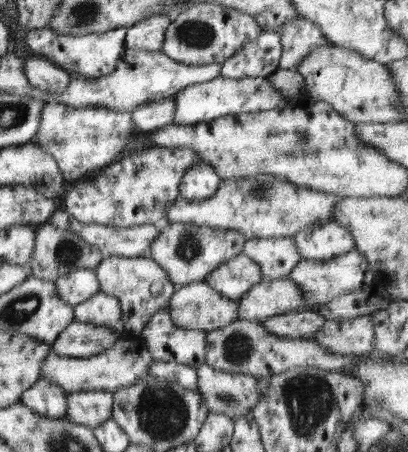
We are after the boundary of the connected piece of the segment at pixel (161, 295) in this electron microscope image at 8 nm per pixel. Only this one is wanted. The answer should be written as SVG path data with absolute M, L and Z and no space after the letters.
M115 255L105 256L100 265L94 269L100 283L100 290L104 294L114 296L120 302L122 320L125 324L126 336L140 336L144 325L161 309L168 306L168 301L177 286L170 281L164 272L149 256L125 258Z

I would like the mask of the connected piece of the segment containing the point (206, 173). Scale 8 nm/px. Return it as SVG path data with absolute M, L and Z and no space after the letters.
M199 162L185 171L178 185L179 196L189 201L210 198L220 186L221 178L213 166Z

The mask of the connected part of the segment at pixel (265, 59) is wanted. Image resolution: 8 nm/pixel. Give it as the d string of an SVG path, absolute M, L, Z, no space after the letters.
M266 30L256 41L237 50L221 65L221 76L231 79L267 77L279 68L282 54L278 30Z

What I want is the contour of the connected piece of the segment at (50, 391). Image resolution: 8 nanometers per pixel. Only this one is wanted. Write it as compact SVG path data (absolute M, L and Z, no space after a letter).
M39 379L24 391L21 402L38 414L59 419L67 416L68 393L60 385L50 382L50 380Z

